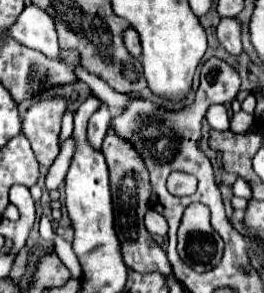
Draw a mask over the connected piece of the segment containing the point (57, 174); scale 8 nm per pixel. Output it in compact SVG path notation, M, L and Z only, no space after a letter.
M70 137L70 139L68 139L64 145L62 145L60 155L56 157L56 161L52 163L52 167L50 167L50 171L48 171L48 177L46 177L46 187L48 187L49 191L57 190L58 185L64 181L74 149L76 149L76 147L74 147L74 139Z

